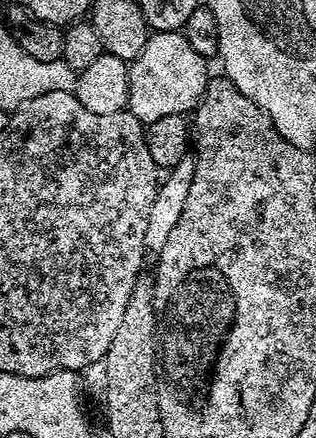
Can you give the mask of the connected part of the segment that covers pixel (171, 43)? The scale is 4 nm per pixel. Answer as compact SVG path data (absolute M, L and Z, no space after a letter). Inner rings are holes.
M152 32L148 36L145 47L141 47L141 55L129 65L129 99L127 109L142 121L144 126L152 125L157 119L165 119L165 115L187 115L198 109L201 99L207 90L209 72L207 73L208 58L197 55L189 44L189 39L183 37L182 32L161 33Z

